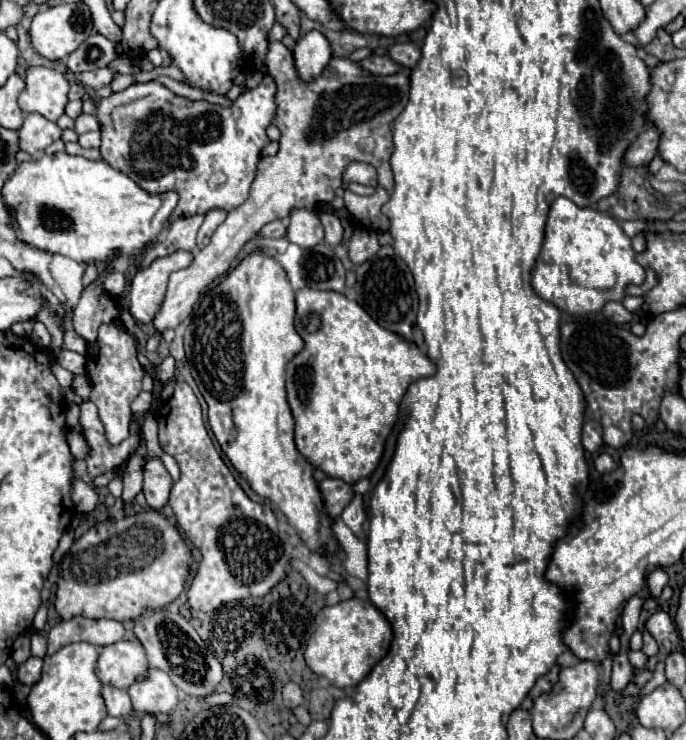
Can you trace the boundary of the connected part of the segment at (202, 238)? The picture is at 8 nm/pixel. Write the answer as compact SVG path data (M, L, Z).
M211 209L211 211L205 213L205 221L203 221L203 225L199 229L199 235L197 235L197 245L199 247L207 245L207 241L211 239L211 233L225 221L225 217L227 217L225 209Z

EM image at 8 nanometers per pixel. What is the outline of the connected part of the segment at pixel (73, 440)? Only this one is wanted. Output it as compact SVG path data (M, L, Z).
M67 431L67 443L75 461L87 457L87 441L83 441L83 435L79 431Z

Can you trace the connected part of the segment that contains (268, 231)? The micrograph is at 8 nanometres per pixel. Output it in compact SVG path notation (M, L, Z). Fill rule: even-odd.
M271 221L267 223L259 233L259 237L271 237L271 239L279 239L285 235L285 225L281 221Z

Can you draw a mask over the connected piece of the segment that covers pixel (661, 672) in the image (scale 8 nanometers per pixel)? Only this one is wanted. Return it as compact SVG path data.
M659 662L653 671L653 678L651 678L646 685L641 689L639 698L643 697L643 695L647 695L653 691L653 689L663 685L667 679L665 677L665 663Z

